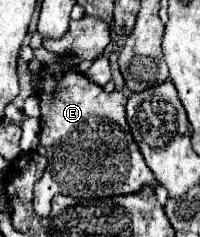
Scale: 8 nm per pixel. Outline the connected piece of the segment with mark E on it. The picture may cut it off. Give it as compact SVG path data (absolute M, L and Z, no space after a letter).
M84 16L82 20L72 20L68 32L58 40L44 40L42 46L56 54L58 60L42 66L40 78L32 78L32 86L36 96L40 98L40 144L46 148L48 166L42 180L34 186L34 210L40 216L50 214L50 200L54 194L66 194L74 198L106 198L114 194L130 194L138 192L142 186L154 186L156 178L146 166L138 144L130 134L130 126L126 122L126 96L122 92L104 92L102 86L90 82L80 70L78 64L83 60L96 59L102 50L110 44L110 26L94 16Z

